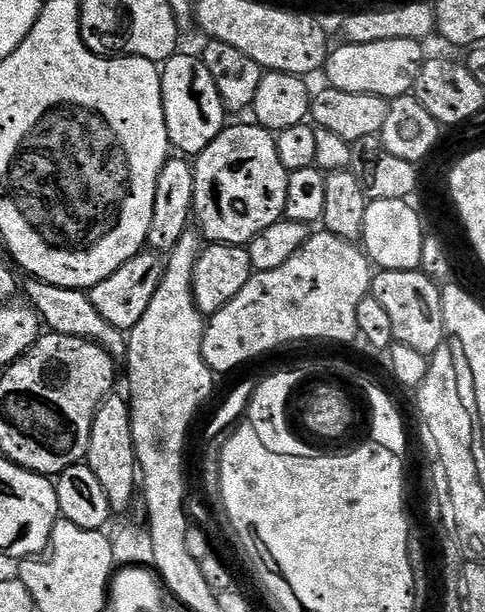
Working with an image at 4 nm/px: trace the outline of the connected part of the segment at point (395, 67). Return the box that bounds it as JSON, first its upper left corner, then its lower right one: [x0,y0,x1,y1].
[326,40,423,100]

